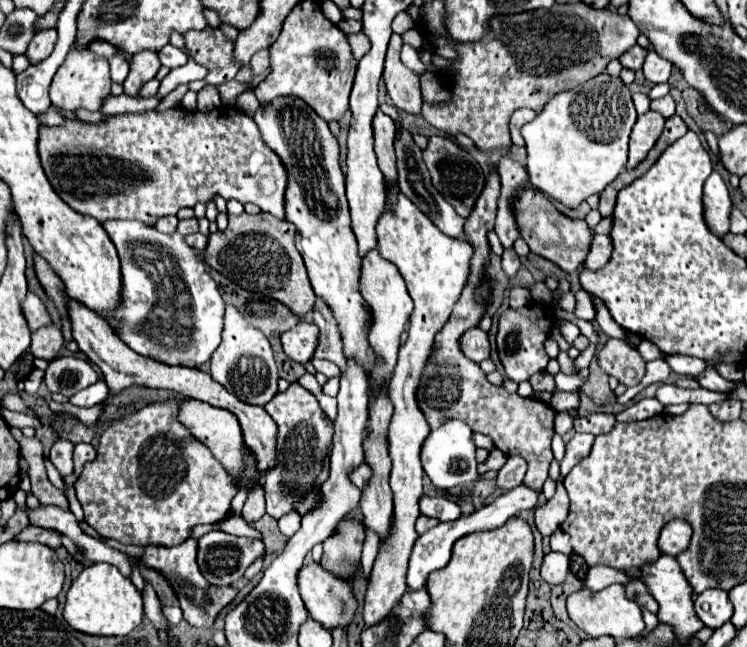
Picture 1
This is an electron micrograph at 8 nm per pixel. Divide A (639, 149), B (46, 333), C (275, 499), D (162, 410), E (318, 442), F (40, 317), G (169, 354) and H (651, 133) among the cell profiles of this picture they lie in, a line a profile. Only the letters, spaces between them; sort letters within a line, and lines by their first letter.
A H
B
C E
D
F
G

